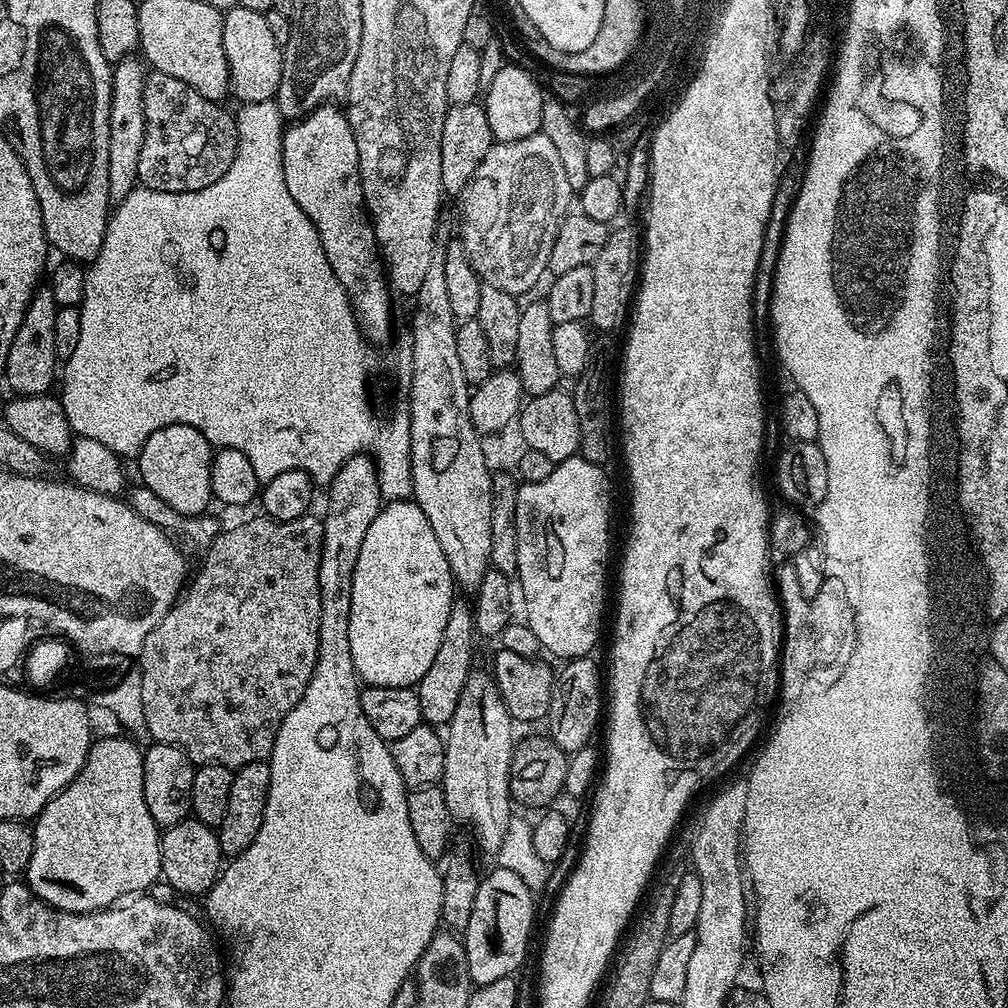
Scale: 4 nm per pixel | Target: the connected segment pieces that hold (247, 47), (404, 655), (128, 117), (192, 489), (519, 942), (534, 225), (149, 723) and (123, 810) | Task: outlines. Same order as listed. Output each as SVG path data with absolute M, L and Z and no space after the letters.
M233 6L223 13L222 22L222 50L226 50L226 62L230 70L231 95L237 96L240 104L250 102L266 102L273 99L278 90L278 82L282 82L282 66L284 54L282 46L274 42L274 34L270 30L270 22L266 22L263 12L248 10L241 6Z
M411 499L385 503L374 522L370 522L366 538L362 538L362 550L358 554L358 566L354 566L350 594L350 654L356 675L365 685L399 688L419 685L422 674L430 670L430 662L436 660L438 646L442 643L446 618L450 618L454 603L452 588L454 581L450 562L446 560L430 521L419 505Z
M135 57L120 60L112 72L112 100L110 108L110 143L107 159L107 192L111 203L125 200L126 195L138 186L138 159L145 137L144 77L143 63Z
M175 424L162 430L154 430L150 438L146 438L146 446L142 446L138 457L140 476L143 487L154 490L166 506L174 506L178 514L198 516L209 511L208 503L214 497L210 486L210 466L214 448L194 426Z
M499 866L493 869L488 877L485 875L481 879L474 898L474 910L470 910L470 922L462 934L470 978L476 986L516 974L528 952L532 919L536 916L536 908L532 905L533 889L528 888L514 870Z
M537 134L530 138L518 138L518 142L493 143L458 196L458 240L464 245L470 266L480 275L481 281L517 298L523 297L523 292L530 291L539 282L540 275L548 272L550 250L554 250L558 226L569 215L568 203L571 200L573 203L572 187L570 182L566 182L562 161L558 159L558 150L554 150L554 142L550 142L550 138Z
M309 514L300 516L296 520L290 522L282 522L281 520L270 520L267 518L259 518L260 520L248 520L245 524L240 524L237 528L221 531L210 547L206 550L208 556L204 560L204 565L200 568L200 573L196 577L191 577L190 583L187 585L186 591L172 605L172 609L166 614L166 618L162 618L162 622L158 622L158 626L154 626L154 630L150 630L150 634L146 634L146 642L142 646L138 657L138 671L142 680L142 714L145 715L146 726L148 727L148 735L157 744L173 744L176 748L183 748L185 754L191 758L193 765L201 764L221 764L230 769L241 768L250 762L258 762L259 760L267 761L272 755L272 747L276 741L278 730L282 726L282 722L286 718L286 714L290 714L290 710L294 710L294 706L298 706L298 702L302 698L302 694L306 694L306 686L310 682L310 678L314 674L314 666L318 658L318 630L320 629L320 591L318 590L318 566L322 558L322 538L324 537L324 522L319 515Z
M108 736L105 740L97 739L95 743L93 743L92 747L88 749L88 753L86 754L86 762L82 766L82 770L78 773L78 775L73 778L70 783L67 784L66 787L62 789L60 793L52 801L50 801L45 808L43 808L40 812L40 815L35 817L34 827L32 829L32 833L34 834L34 854L30 854L30 866L28 867L26 873L26 883L30 891L32 891L37 898L39 898L42 902L46 902L49 908L57 908L58 910L62 910L63 912L97 912L99 908L109 908L111 904L115 904L133 894L144 894L149 891L148 888L151 886L155 880L159 881L161 879L162 873L160 871L160 838L162 835L162 829L160 825L154 822L154 818L150 814L150 806L146 806L146 794L144 793L144 752L142 751L141 745L139 743L133 742L131 739L125 738L123 740L120 736Z

